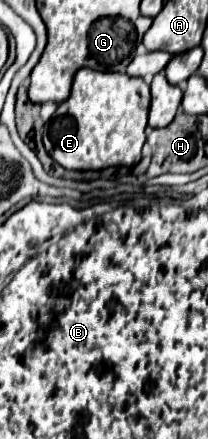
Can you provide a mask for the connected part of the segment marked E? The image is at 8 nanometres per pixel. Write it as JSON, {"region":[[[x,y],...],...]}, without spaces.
{"region":[[[78,70],[76,76],[74,76],[74,82],[72,82],[72,94],[66,102],[62,102],[56,110],[56,114],[50,118],[48,122],[48,130],[44,132],[44,146],[46,146],[46,152],[66,170],[102,170],[102,168],[108,168],[108,166],[136,166],[142,158],[142,146],[146,142],[146,122],[148,122],[148,108],[150,108],[150,86],[142,80],[142,78],[130,78],[128,74],[120,74],[120,72],[96,72],[96,70]]]}

